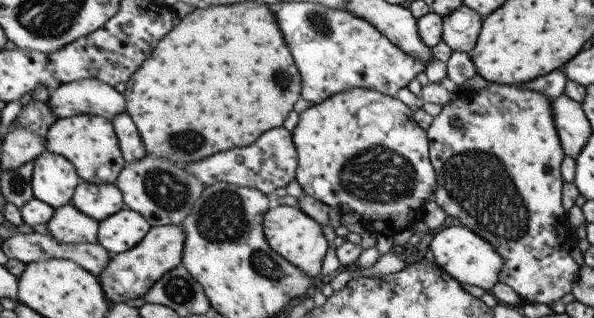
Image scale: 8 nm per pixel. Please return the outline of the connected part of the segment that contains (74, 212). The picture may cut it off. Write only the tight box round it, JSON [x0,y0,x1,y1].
[48,202,100,244]

